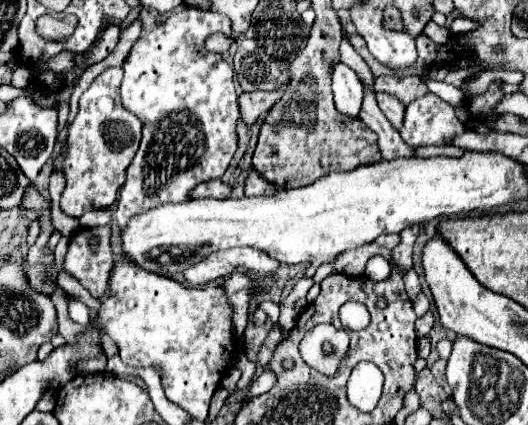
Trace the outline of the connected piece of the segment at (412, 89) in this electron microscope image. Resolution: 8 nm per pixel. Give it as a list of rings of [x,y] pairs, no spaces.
[[[408,75],[408,77],[378,77],[376,79],[376,91],[384,91],[390,93],[394,97],[398,97],[402,103],[412,103],[418,95],[426,95],[428,87],[426,83],[416,77],[416,75]]]

